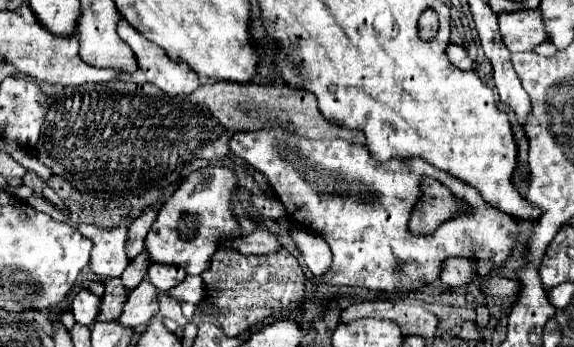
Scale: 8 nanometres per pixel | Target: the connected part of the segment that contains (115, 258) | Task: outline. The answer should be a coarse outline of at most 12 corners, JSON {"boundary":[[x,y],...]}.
{"boundary":[[132,217],[116,227],[82,223],[94,241],[90,267],[102,277],[120,277],[130,263],[126,241]]}

